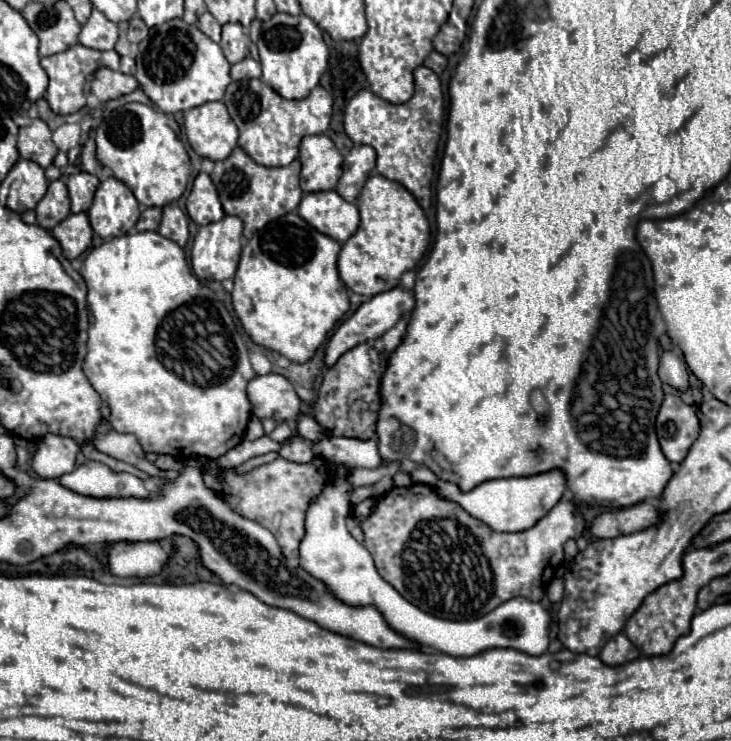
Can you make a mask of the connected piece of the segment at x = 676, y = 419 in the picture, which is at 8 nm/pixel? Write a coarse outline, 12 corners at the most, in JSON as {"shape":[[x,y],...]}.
{"shape":[[665,396],[655,426],[669,462],[681,462],[699,436],[695,410]]}

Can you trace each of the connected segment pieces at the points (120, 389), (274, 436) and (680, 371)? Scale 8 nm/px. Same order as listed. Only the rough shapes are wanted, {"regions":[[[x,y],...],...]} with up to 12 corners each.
{"regions":[[[159,232],[93,248],[83,372],[145,452],[217,458],[255,376]],[[289,424],[279,426],[269,434],[271,440],[283,444],[291,436]],[[673,352],[659,358],[659,378],[677,390],[689,388],[687,364]]]}

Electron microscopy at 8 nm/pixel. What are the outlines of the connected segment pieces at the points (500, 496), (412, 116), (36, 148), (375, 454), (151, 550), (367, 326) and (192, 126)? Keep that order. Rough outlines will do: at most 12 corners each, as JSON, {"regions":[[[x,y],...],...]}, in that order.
{"regions":[[[563,472],[437,482],[497,532],[521,532],[565,494]],[[437,74],[415,94],[371,90],[345,108],[345,132],[373,146],[377,170],[427,210],[443,126]],[[41,118],[19,128],[21,158],[47,168],[57,154]],[[325,436],[315,456],[345,468],[387,466],[377,440]],[[115,542],[109,572],[119,578],[159,574],[173,550],[159,542]],[[401,286],[361,304],[331,336],[325,366],[381,338],[415,308]],[[223,102],[185,114],[191,148],[213,162],[237,146]]]}

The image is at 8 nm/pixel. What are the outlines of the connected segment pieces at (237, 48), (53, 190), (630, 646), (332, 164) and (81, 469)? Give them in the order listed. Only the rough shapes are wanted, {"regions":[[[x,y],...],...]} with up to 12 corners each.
{"regions":[[[225,24],[219,46],[231,64],[249,56],[241,24]],[[63,180],[39,200],[37,224],[51,230],[71,214]],[[623,632],[599,654],[605,664],[619,666],[641,656]],[[329,136],[299,146],[301,190],[335,190],[343,156]],[[87,462],[61,484],[93,498],[143,496],[141,478]]]}

